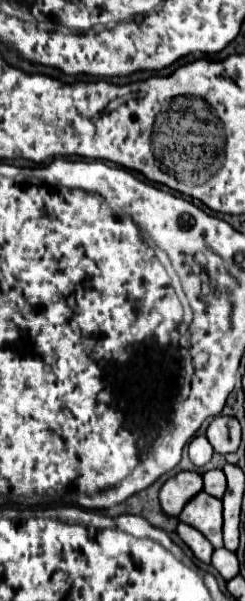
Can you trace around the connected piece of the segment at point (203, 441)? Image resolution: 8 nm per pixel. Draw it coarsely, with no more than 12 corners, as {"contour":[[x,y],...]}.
{"contour":[[205,436],[189,444],[189,460],[195,466],[207,464],[213,448]]}

